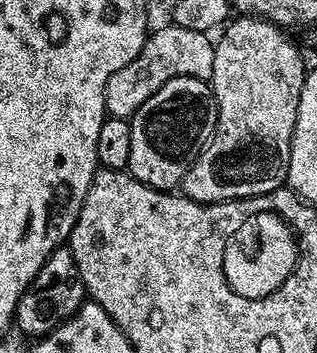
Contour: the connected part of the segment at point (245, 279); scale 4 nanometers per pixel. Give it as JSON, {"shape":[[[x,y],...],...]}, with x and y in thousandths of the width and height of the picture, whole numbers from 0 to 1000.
{"shape":[[[801,595],[754,612],[754,640],[703,669],[703,765],[722,799],[779,839],[849,833],[861,810],[886,810],[886,788],[924,754],[924,694],[912,686],[905,635],[868,601]]]}

